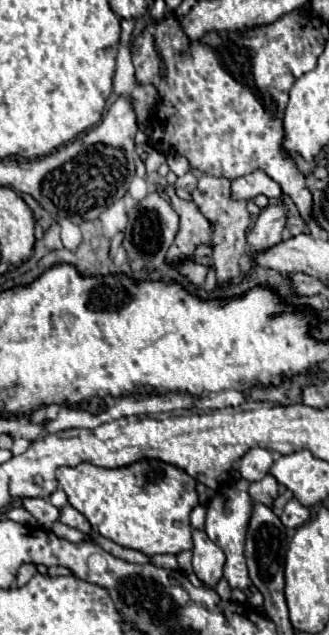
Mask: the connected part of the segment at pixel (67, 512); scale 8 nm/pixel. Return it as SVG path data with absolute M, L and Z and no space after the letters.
M65 505L65 507L61 509L61 519L59 519L59 521L65 523L65 525L69 525L69 527L75 527L75 529L79 529L79 531L83 531L83 533L91 533L89 521L87 521L79 511L75 511L71 505Z

